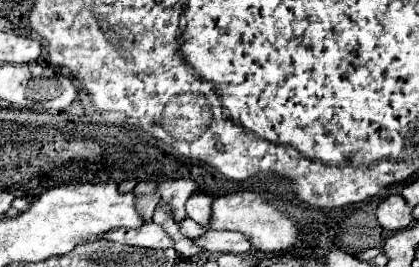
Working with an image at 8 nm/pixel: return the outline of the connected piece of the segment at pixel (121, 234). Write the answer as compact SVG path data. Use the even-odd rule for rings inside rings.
M145 223L139 229L117 229L103 235L105 239L135 245L135 247L149 247L149 249L167 249L173 247L173 239L165 233L163 227L155 223Z

